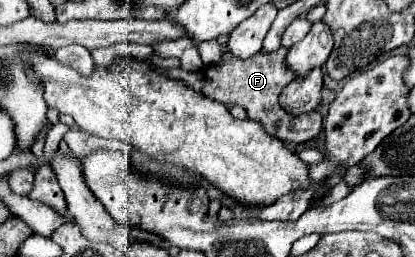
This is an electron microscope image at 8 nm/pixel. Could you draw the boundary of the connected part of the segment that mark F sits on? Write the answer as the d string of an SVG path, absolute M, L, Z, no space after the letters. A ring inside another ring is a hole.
M229 37L217 39L217 43L223 49L223 59L219 65L203 67L201 71L197 71L197 77L195 77L195 73L183 73L181 69L165 69L165 75L173 77L173 79L183 79L195 91L201 91L213 99L217 97L217 101L225 103L227 107L231 107L231 103L243 105L251 119L261 121L265 125L267 133L281 137L283 141L297 145L297 143L317 137L321 133L321 125L323 125L323 121L321 121L323 117L317 111L293 117L291 113L285 113L277 101L283 85L287 85L293 79L293 71L287 69L287 65L285 65L285 55L289 49L279 47L277 51L271 51L271 53L261 51L249 59L239 59L239 57L233 57L233 53L229 53L229 47L225 45L225 41L229 41Z

